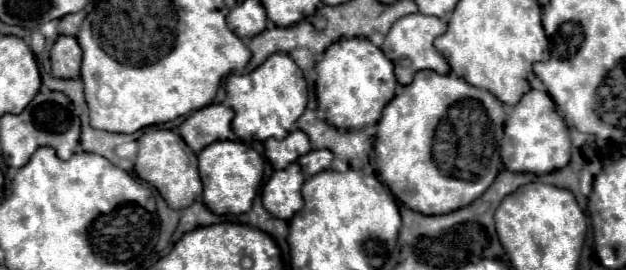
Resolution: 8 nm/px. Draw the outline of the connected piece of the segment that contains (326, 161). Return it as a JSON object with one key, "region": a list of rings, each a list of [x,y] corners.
{"region":[[[313,149],[305,153],[301,159],[297,159],[301,169],[305,171],[305,177],[311,177],[311,175],[317,175],[319,171],[329,169],[331,161],[333,161],[333,153],[329,149]]]}

